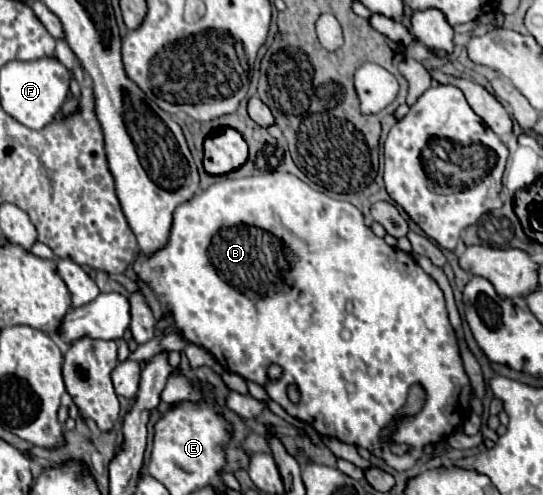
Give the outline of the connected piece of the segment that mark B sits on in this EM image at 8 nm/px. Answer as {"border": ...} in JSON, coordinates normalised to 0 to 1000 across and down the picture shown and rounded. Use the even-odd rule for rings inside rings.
{"border":[[[505,345],[505,349],[494,349],[494,354],[479,354],[479,358],[416,362],[413,370],[394,370],[383,382],[361,390],[350,406],[328,414],[328,422],[320,426],[320,446],[317,446],[317,463],[313,463],[313,475],[309,475],[309,491],[298,503],[291,503],[287,511],[280,511],[273,519],[262,515],[262,523],[250,523],[247,527],[247,552],[254,556],[258,568],[265,568],[287,592],[298,624],[317,640],[317,653],[324,657],[324,665],[331,669],[339,689],[350,689],[350,693],[379,705],[383,713],[390,713],[398,721],[398,729],[416,749],[435,754],[435,758],[442,758],[453,770],[468,770],[468,774],[486,778],[490,794],[508,814],[516,814],[519,826],[530,838],[538,838],[538,842],[545,842],[552,851],[571,855],[593,883],[615,883],[615,887],[626,887],[634,895],[648,895],[648,899],[670,903],[670,907],[685,911],[689,919],[703,923],[729,952],[755,947],[770,931],[770,923],[777,919],[777,903],[785,895],[803,895],[814,883],[829,879],[862,842],[862,798],[866,798],[869,786],[866,786],[862,762],[858,762],[855,741],[851,741],[840,673],[836,673],[836,665],[832,665],[832,657],[825,648],[818,592],[807,580],[807,572],[788,552],[781,552],[773,543],[773,535],[759,523],[759,515],[751,515],[751,511],[744,511],[744,507],[737,507],[729,499],[711,495],[711,487],[692,479],[681,459],[670,463],[670,438],[648,410],[622,406],[622,402],[611,402],[611,398],[604,398],[597,390],[586,390],[586,386],[571,382],[560,366],[552,366],[538,349]],[[501,733],[508,733],[508,737],[516,737],[523,745],[519,766],[508,778],[497,778],[494,774],[494,758],[490,758],[494,737],[501,737]],[[762,774],[773,774],[781,782],[785,814],[781,814],[777,830],[766,842],[744,846],[733,859],[733,871],[726,875],[726,891],[729,895],[751,895],[759,903],[759,911],[751,911],[748,919],[722,919],[715,911],[715,903],[707,903],[700,895],[700,887],[696,887],[700,883],[700,867],[707,859],[715,859],[718,846],[726,842],[726,834],[748,814],[751,786]],[[530,778],[545,778],[549,782],[549,790],[552,790],[552,810],[549,814],[538,814],[530,806]]]}

